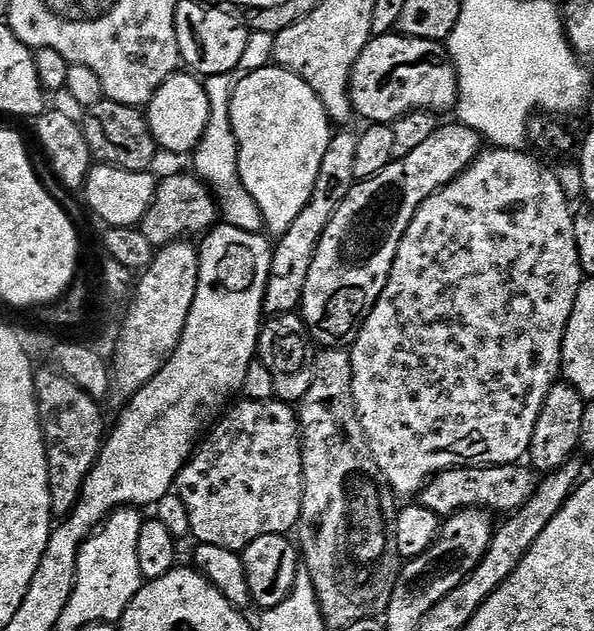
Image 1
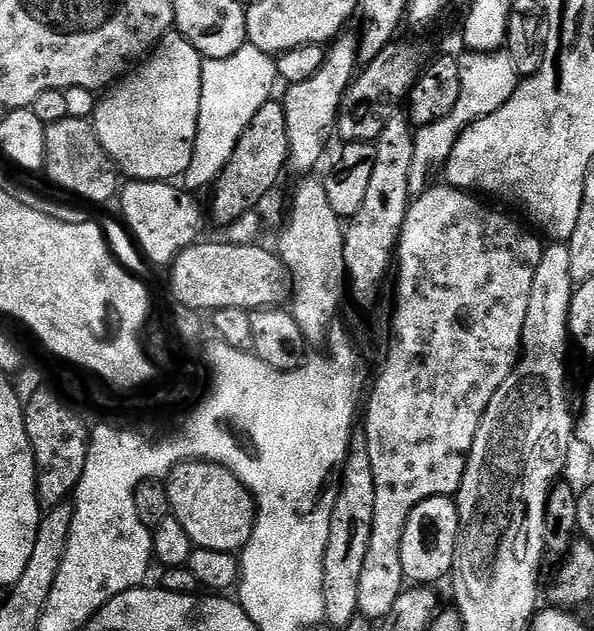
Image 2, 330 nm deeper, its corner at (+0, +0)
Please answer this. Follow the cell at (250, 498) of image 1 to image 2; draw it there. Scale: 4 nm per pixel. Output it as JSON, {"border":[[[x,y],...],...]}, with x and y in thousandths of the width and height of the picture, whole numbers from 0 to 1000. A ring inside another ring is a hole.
{"border":[[[348,726],[308,729],[283,750],[279,772],[290,803],[286,816],[300,827],[306,827],[313,846],[320,846],[320,859],[330,868],[397,878],[421,859],[421,846],[431,832],[431,796],[418,780],[418,772],[387,745],[380,745],[370,735],[359,735]]]}

